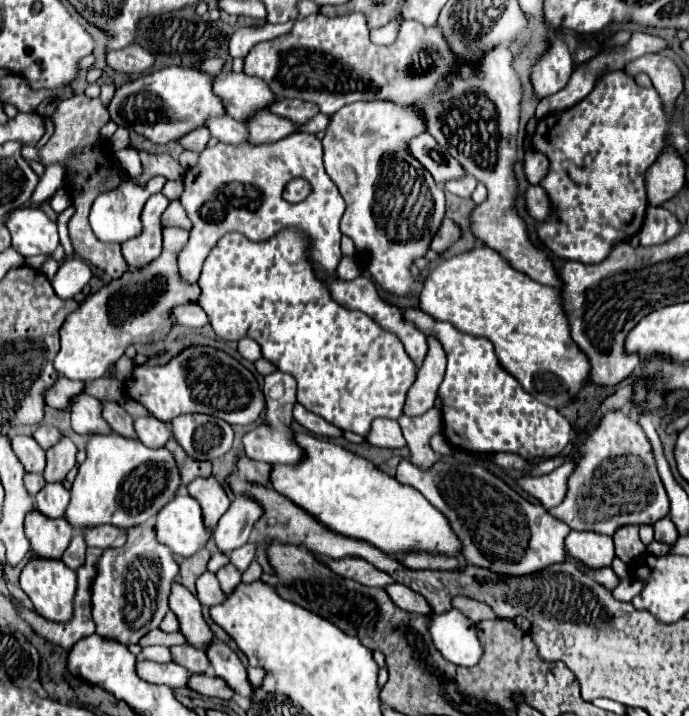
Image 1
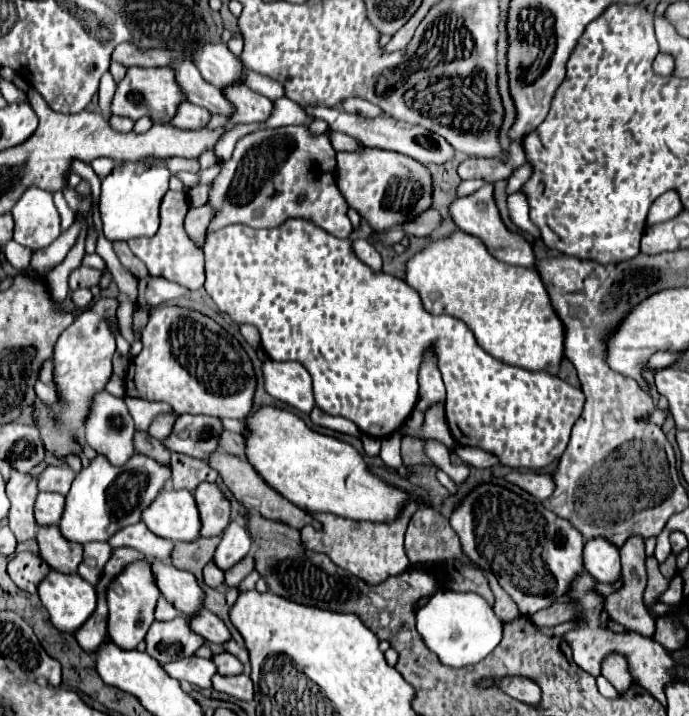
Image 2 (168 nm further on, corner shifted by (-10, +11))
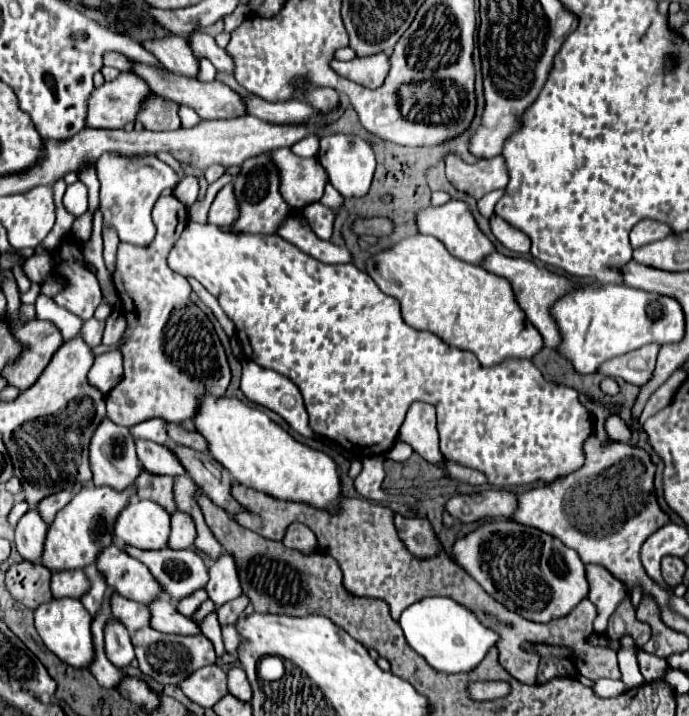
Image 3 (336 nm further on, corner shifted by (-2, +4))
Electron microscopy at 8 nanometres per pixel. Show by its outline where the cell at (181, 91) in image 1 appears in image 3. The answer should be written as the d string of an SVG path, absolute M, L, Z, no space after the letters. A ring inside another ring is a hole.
M120 72L120 76L112 82L104 82L100 88L94 88L94 92L88 98L86 104L86 126L88 128L100 128L100 130L116 130L124 128L128 122L134 122L134 116L138 114L138 108L142 106L142 100L150 94L150 88L146 88L146 82L132 72Z

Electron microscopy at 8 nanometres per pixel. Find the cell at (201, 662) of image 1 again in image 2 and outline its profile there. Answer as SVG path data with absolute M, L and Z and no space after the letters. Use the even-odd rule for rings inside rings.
M218 653L212 657L220 675L238 675L242 673L242 663L230 653Z

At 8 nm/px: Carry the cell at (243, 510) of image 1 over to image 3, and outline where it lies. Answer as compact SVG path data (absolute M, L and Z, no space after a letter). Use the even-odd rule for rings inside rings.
M222 552L220 558L210 566L210 582L206 592L216 606L222 606L242 594L238 572L234 570L234 558L228 552Z

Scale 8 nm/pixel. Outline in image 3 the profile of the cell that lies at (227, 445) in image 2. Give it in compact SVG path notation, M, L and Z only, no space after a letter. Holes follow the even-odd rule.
M166 424L166 432L172 442L206 452L206 440L202 440L202 436L198 436L198 432L186 430L182 424Z

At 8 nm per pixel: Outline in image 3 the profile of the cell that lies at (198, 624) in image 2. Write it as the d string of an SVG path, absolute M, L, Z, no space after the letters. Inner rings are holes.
M158 596L148 604L150 608L150 626L158 632L168 634L200 634L200 628L192 618L176 612L176 604L170 604L166 596Z

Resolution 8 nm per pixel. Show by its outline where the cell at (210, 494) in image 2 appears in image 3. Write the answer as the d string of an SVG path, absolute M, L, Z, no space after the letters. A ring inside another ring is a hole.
M174 512L172 516L172 530L168 538L168 548L172 550L186 550L194 544L194 522L184 512Z

